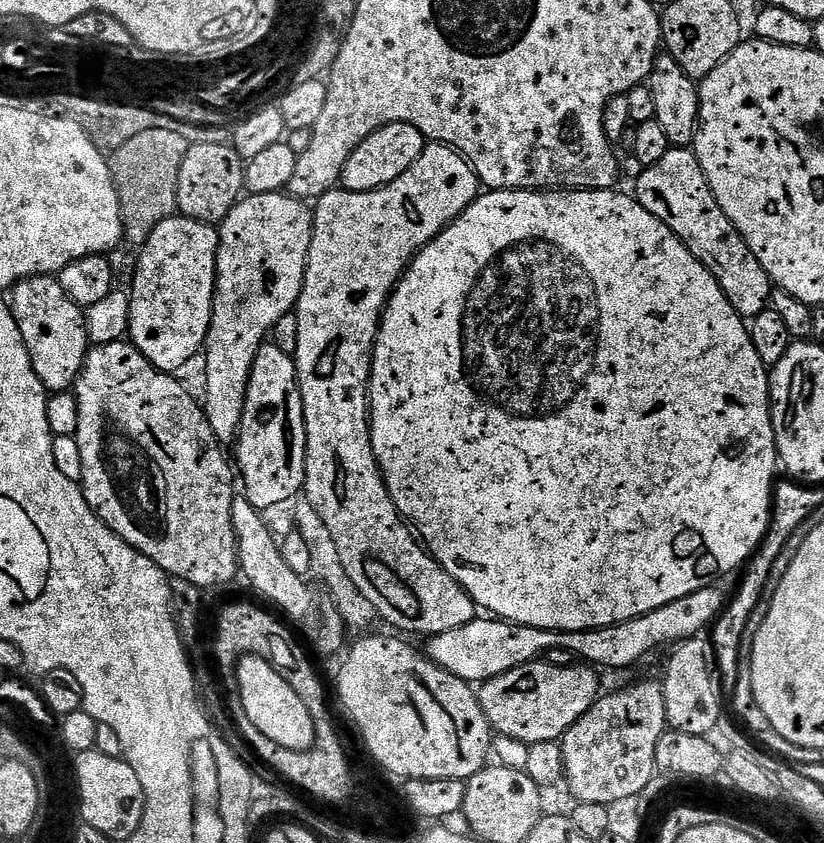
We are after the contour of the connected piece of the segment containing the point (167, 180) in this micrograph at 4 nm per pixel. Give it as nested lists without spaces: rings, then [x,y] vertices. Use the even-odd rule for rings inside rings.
[[[142,130],[107,157],[108,169],[120,203],[120,224],[127,243],[143,245],[167,216],[177,215],[176,186],[182,158],[190,145],[174,130]]]

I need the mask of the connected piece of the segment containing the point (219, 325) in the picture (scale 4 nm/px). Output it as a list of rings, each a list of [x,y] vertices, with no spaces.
[[[283,191],[262,193],[258,195],[245,195],[230,210],[230,214],[219,225],[220,245],[216,247],[216,293],[212,296],[212,321],[208,327],[208,339],[204,341],[202,357],[204,356],[204,400],[202,407],[204,416],[208,420],[208,425],[217,441],[221,445],[231,445],[235,441],[240,429],[240,418],[244,409],[244,395],[248,389],[248,375],[252,369],[252,359],[248,357],[248,351],[256,350],[260,347],[264,336],[284,315],[291,313],[296,307],[296,302],[300,298],[300,291],[304,285],[304,268],[308,265],[308,247],[312,237],[312,218],[307,208],[295,196],[285,194]]]

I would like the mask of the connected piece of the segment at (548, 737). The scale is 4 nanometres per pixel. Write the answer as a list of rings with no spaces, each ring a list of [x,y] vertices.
[[[548,662],[523,664],[479,685],[480,708],[493,733],[501,732],[523,746],[556,742],[579,716],[596,703],[596,676],[591,667],[563,668],[560,664],[544,663]]]

